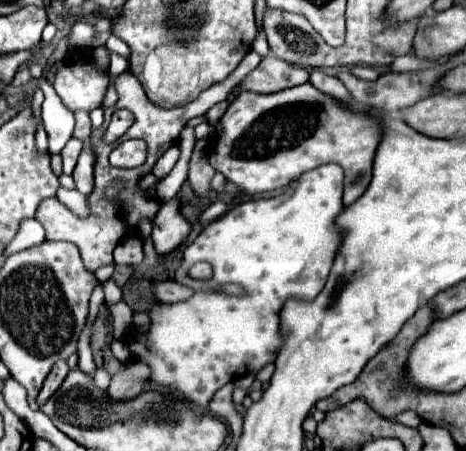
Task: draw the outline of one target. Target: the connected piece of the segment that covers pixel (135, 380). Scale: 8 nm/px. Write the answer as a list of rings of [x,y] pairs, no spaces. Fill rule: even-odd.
[[[128,360],[124,370],[112,376],[110,386],[106,388],[106,396],[112,402],[130,402],[134,396],[142,392],[142,384],[148,380],[150,372],[138,360]]]

